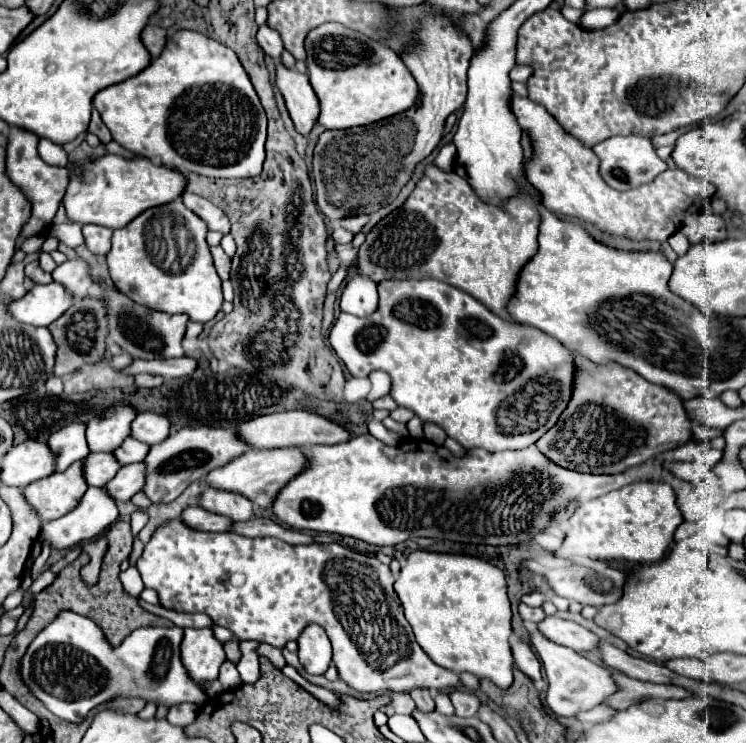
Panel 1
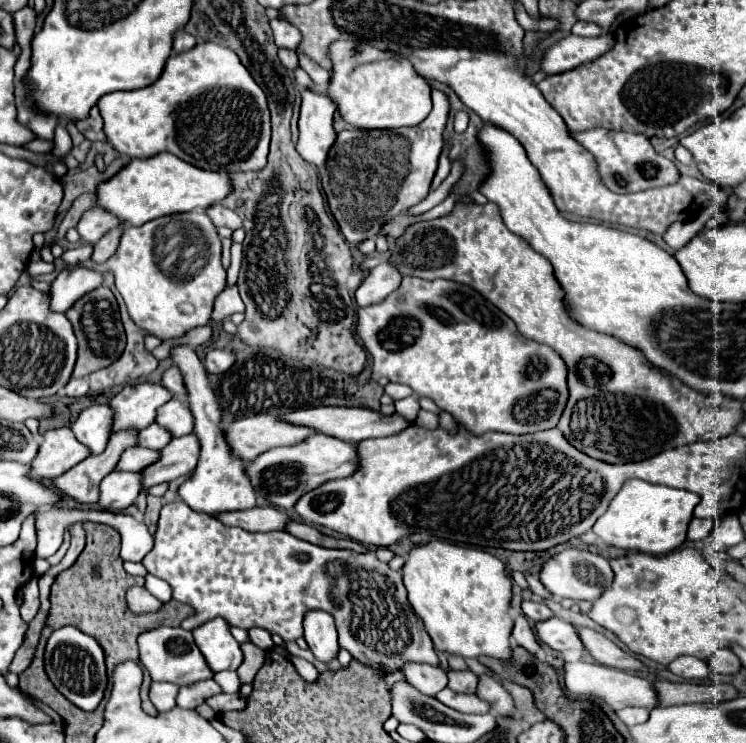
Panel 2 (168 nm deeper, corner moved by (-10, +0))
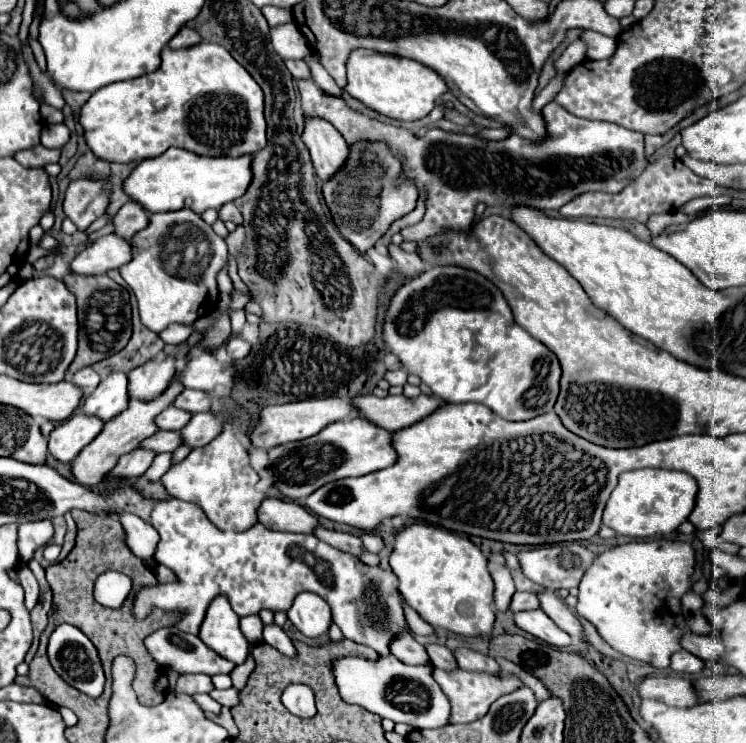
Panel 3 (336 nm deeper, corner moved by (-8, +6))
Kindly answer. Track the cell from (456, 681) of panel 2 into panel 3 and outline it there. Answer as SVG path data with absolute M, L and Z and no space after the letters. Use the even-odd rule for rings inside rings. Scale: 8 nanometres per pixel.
M427 644L425 650L427 650L429 660L431 660L431 664L433 664L435 668L443 668L443 670L453 670L453 668L457 668L455 656L453 656L453 652L451 652L447 646Z

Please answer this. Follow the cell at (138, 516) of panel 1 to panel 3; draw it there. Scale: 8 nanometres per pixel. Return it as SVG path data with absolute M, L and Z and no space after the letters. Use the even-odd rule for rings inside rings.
M172 452L157 455L153 464L145 472L143 477L148 481L159 481L161 476L167 472L171 466L172 455Z

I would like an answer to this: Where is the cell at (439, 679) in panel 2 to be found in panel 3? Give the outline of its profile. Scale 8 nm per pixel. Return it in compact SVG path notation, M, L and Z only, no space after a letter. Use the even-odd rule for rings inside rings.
M401 632L391 640L391 648L389 652L393 656L397 656L401 662L405 664L425 664L429 662L429 656L425 652L425 648L413 638L413 634L409 632Z

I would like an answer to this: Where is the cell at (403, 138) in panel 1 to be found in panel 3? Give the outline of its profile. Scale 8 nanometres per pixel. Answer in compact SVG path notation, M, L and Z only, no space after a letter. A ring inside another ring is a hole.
M357 142L351 146L347 164L327 184L323 184L323 198L331 210L335 226L361 254L373 248L389 226L409 214L417 204L417 190L413 184L403 180L399 168L401 162L393 158L385 144ZM381 192L389 192L389 196L379 198Z

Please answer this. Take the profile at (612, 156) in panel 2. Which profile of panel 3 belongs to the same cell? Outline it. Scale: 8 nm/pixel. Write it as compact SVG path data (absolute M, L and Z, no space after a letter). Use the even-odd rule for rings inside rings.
M299 80L297 82L301 92L301 108L303 116L307 118L323 118L329 120L341 136L347 140L347 144L355 144L355 140L371 140L371 142L385 142L393 156L397 156L403 164L405 176L415 184L419 194L425 194L425 216L419 224L407 226L401 230L401 236L405 240L427 240L433 236L439 236L441 232L457 232L457 230L469 230L475 218L475 206L479 202L487 206L529 206L535 210L559 210L563 204L573 200L577 194L585 192L621 192L633 178L637 178L645 166L649 164L643 152L643 134L635 130L627 130L623 126L611 124L611 122L591 122L585 118L577 118L565 108L561 108L557 102L551 102L543 108L543 120L545 120L545 138L539 142L525 140L517 134L511 134L505 140L485 140L479 136L469 134L455 134L445 132L441 128L427 130L425 136L415 136L407 128L381 124L375 118L369 118L365 114L355 112L349 108L341 98L335 98L331 94L325 94L313 80Z

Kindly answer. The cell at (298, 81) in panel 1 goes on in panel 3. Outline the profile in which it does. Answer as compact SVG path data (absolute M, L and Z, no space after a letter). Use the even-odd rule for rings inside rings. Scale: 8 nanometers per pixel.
M305 118L305 132L301 138L309 148L315 172L323 182L329 176L335 176L349 156L349 146L327 120Z

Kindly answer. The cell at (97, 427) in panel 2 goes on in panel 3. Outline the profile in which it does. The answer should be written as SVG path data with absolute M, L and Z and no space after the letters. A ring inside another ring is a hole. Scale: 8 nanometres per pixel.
M113 372L93 390L93 394L85 400L83 410L87 414L95 414L101 420L111 420L113 416L121 414L129 406L129 392L127 392L127 374Z

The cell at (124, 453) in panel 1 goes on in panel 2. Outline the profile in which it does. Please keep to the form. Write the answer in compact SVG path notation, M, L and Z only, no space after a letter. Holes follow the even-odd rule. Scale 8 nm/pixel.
M151 424L145 430L141 430L137 438L139 438L139 446L147 446L151 450L163 450L163 446L167 446L167 442L171 440L171 434L165 428Z

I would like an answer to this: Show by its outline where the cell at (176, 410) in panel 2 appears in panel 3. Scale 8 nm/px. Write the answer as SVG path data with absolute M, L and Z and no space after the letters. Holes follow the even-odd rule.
M183 390L173 404L177 408L181 408L181 410L187 410L191 414L197 414L197 412L207 412L213 406L213 398L209 396L209 392Z

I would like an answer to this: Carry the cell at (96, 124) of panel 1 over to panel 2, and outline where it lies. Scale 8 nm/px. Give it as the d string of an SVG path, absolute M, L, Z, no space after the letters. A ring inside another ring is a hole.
M93 106L89 118L87 118L87 120L81 120L81 122L77 124L77 128L79 128L81 134L83 134L87 140L91 140L91 142L95 142L95 140L107 142L107 136L105 136L105 132L103 132L103 118L101 118L97 106Z

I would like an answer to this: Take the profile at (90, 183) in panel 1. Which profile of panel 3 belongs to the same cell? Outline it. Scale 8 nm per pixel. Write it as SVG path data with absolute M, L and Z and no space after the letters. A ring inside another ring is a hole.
M169 148L157 158L143 160L135 166L131 176L125 180L125 194L137 200L149 212L167 212L167 210L181 210L189 208L197 214L205 212L207 208L219 210L223 204L237 200L245 194L253 180L251 172L251 158L253 156L197 156L189 150Z

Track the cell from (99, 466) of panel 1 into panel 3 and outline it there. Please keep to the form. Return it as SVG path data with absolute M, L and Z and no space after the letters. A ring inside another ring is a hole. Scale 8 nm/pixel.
M159 430L157 434L153 434L151 438L147 438L143 444L143 448L149 448L149 450L155 450L155 452L173 452L181 446L181 432L165 432L165 430Z

